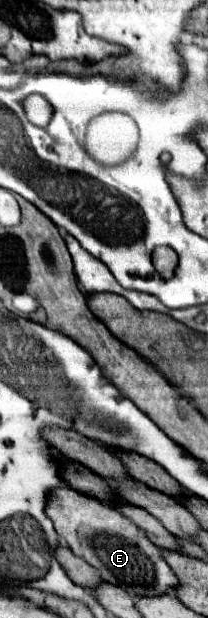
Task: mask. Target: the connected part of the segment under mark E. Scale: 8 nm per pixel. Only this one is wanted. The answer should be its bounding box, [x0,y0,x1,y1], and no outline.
[45,485,179,599]

